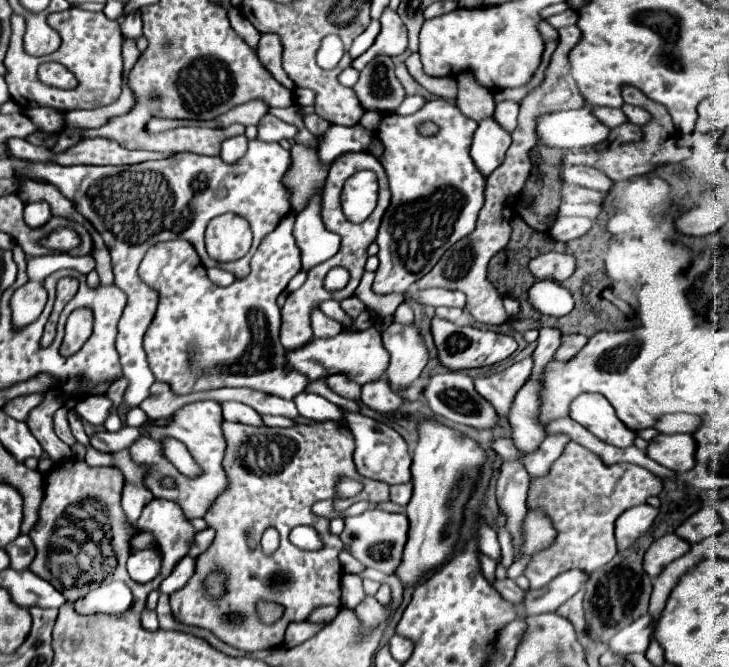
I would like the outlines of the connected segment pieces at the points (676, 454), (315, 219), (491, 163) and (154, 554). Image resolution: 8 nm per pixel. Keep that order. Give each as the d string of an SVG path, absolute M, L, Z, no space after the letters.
M659 434L649 442L647 456L673 472L687 472L695 466L695 448L691 434Z
M321 194L313 196L309 206L297 214L293 236L297 240L297 246L301 250L301 262L303 270L309 270L331 256L337 254L341 238L333 232L329 232L319 216L319 202Z
M483 118L475 130L471 158L481 174L491 174L503 160L511 144L511 134L493 118Z
M157 548L147 550L133 550L127 560L129 576L137 582L149 582L157 576L161 568L161 552Z

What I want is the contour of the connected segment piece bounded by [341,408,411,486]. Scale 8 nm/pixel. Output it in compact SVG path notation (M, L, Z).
M345 408L343 410L343 418L345 422L349 424L353 436L355 436L355 466L357 466L357 472L365 478L371 478L371 480L379 480L379 482L385 482L389 486L393 484L405 484L411 480L411 456L407 452L407 444L405 440L401 438L401 434L397 434L393 428L389 428L387 424L375 420L375 418L369 418L361 412L349 412Z

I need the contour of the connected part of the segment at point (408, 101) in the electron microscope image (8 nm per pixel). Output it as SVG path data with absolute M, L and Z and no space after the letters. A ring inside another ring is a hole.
M420 95L406 96L401 105L396 110L399 115L409 115L409 113L415 113L422 108L426 100Z

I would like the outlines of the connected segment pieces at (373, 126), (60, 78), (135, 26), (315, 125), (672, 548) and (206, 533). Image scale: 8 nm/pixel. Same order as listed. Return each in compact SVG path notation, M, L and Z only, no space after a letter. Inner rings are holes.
M366 111L360 120L360 124L370 130L375 131L381 122L381 113L376 111Z
M47 62L39 66L39 80L47 86L53 86L61 89L73 89L78 85L75 76L57 62Z
M139 14L125 16L125 20L121 24L121 34L123 34L123 38L129 38L129 40L137 42L143 36L143 32L141 32L141 16Z
M305 114L303 124L317 138L321 138L325 134L325 130L331 126L331 124L327 124L327 120L321 120L321 116L317 116L317 114Z
M665 534L665 536L657 538L645 554L645 562L643 562L645 572L649 572L649 576L655 578L667 564L677 560L685 552L689 552L689 548L691 548L691 544L683 538L679 538L677 534Z
M205 528L205 530L201 530L201 532L197 532L195 534L195 538L191 540L191 544L189 544L189 556L193 556L193 558L197 558L211 542L213 542L213 536L215 536L215 532L213 532L213 528Z

